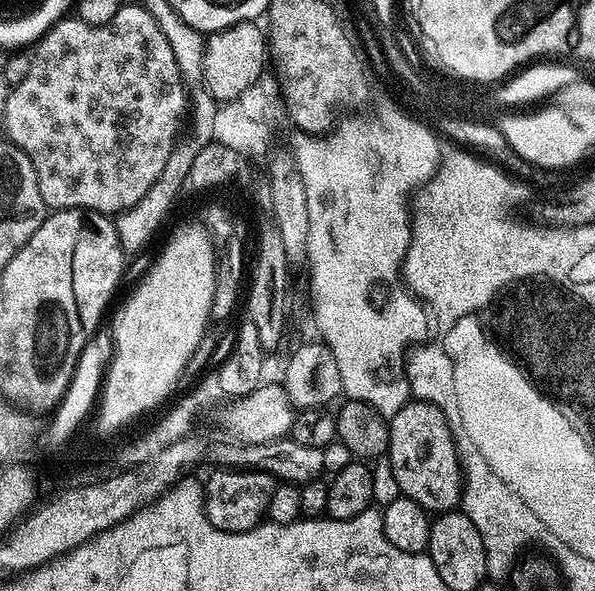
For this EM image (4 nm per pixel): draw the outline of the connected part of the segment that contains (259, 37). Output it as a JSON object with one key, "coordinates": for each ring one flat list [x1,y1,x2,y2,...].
{"coordinates":[[241,20,219,32,206,36,204,50,204,78,206,91,211,92,219,102,232,100,245,91,251,91,253,84,268,68,268,37,261,23]]}

